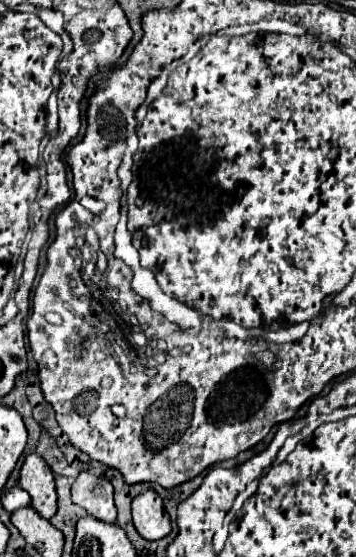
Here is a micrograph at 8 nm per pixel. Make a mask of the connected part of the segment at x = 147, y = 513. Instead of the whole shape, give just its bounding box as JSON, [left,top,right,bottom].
[132,491,172,541]

